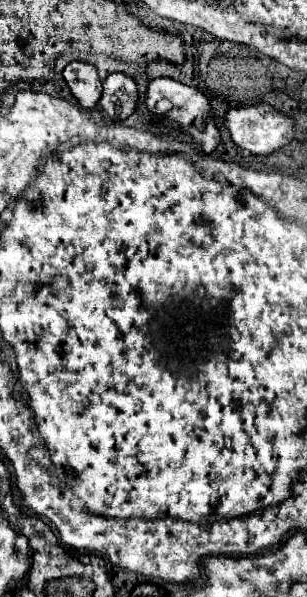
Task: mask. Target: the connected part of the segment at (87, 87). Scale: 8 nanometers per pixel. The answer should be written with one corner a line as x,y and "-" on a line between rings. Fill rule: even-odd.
71,62
63,70
63,78
65,78
71,94
77,98
77,102
85,110
93,110
101,96
101,80
97,76
95,66
83,64
83,62

